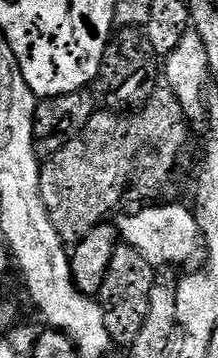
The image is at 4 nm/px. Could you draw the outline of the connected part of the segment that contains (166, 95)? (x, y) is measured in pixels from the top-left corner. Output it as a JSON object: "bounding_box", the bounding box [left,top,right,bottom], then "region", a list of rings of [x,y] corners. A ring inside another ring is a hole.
{"bounding_box":[40,85,188,244],"region":[[[158,85],[151,89],[145,106],[137,112],[125,116],[118,112],[96,112],[88,120],[86,127],[75,138],[68,140],[68,144],[64,144],[64,148],[60,148],[54,158],[47,158],[41,163],[40,196],[44,200],[44,208],[50,215],[56,216],[54,227],[63,242],[77,244],[81,238],[88,236],[88,232],[92,232],[92,228],[103,225],[105,218],[102,217],[109,210],[116,209],[118,201],[129,190],[151,190],[158,194],[165,188],[166,181],[182,154],[188,123],[180,108],[180,100],[176,100],[170,87]]]}

